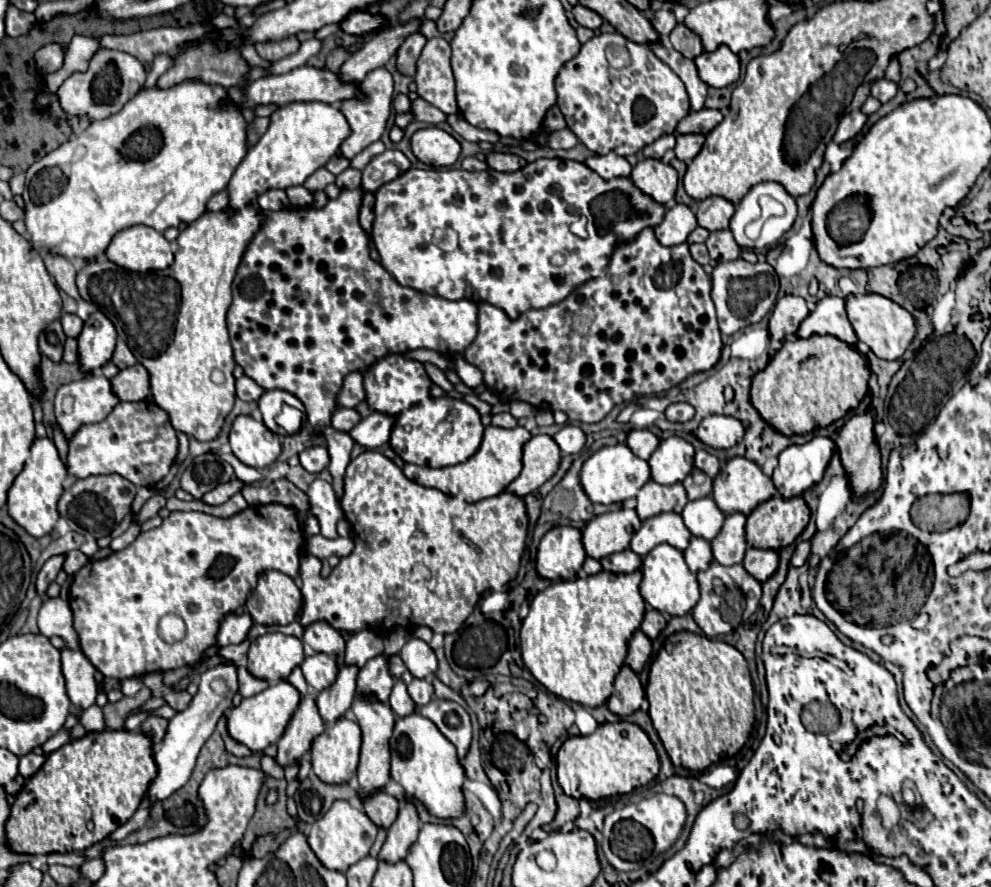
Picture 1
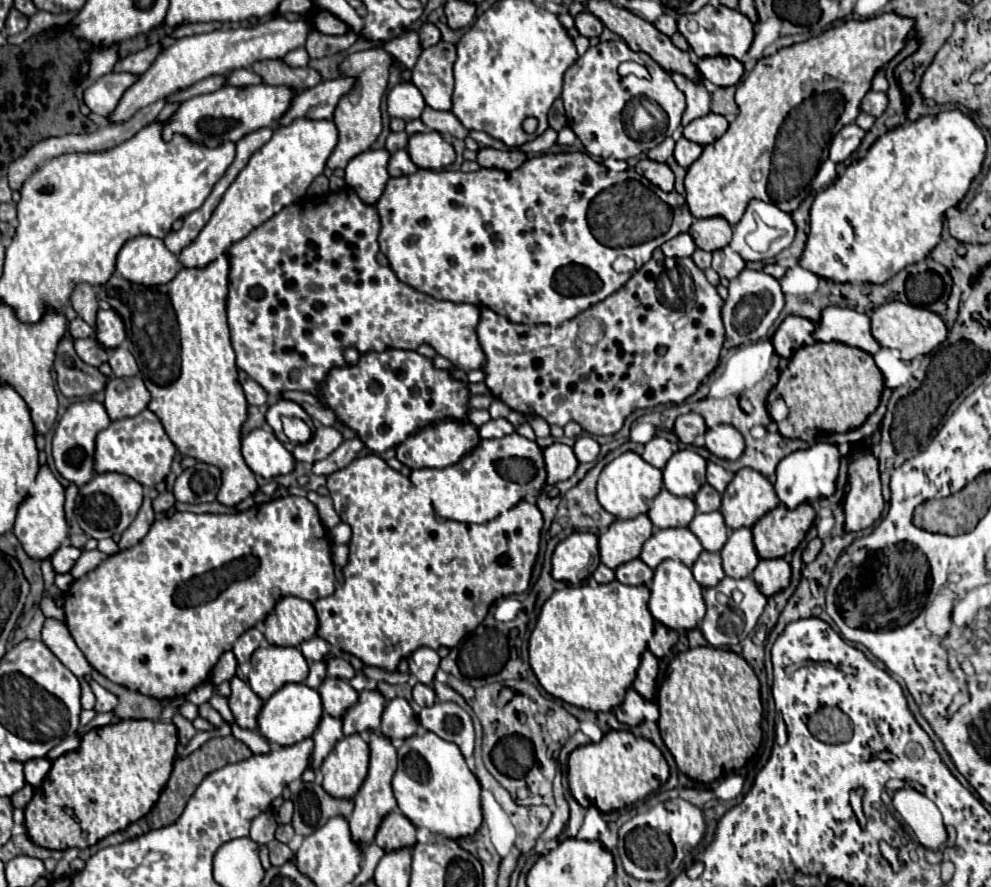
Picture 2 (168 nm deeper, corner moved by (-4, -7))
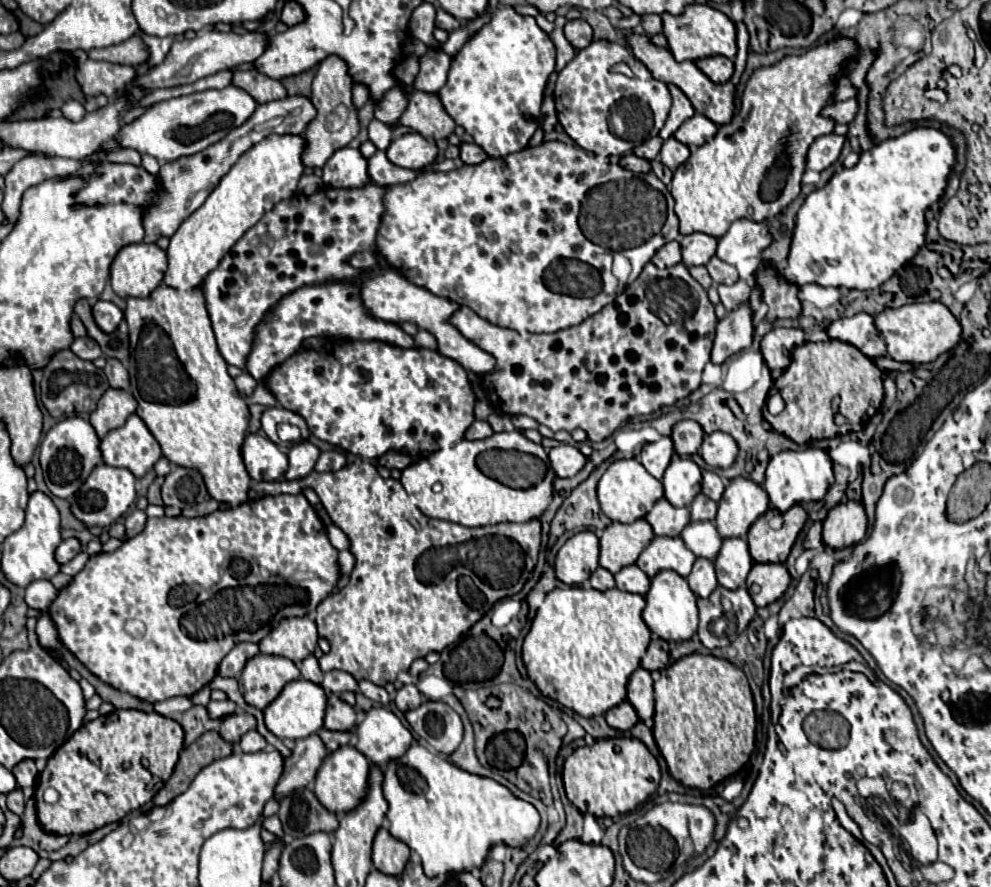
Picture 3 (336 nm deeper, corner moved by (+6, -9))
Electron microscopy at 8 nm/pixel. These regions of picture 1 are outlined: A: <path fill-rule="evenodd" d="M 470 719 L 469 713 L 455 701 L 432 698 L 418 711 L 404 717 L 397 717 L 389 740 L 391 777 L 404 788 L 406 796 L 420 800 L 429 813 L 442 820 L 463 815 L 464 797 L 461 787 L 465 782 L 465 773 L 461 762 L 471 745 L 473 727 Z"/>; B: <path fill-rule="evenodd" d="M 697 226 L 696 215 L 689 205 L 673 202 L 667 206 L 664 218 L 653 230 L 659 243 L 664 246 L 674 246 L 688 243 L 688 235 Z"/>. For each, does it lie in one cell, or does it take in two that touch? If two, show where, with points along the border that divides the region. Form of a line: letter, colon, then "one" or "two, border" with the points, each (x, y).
A: two, border (418, 712), (428, 718), (455, 748), (457, 759), (460, 762)
B: one

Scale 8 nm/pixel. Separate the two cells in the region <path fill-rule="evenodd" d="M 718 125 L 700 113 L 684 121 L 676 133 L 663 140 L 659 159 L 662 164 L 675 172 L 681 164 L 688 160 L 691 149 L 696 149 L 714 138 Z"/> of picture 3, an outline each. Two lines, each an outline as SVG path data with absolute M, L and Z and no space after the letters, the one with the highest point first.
M694 113L694 116L684 121L673 135L676 140L689 146L689 149L696 149L714 138L718 127L703 114Z
M674 135L668 140L663 140L663 145L660 150L659 159L662 164L668 167L671 172L675 172L681 164L688 160L691 149L686 144L682 144L679 140L674 138Z

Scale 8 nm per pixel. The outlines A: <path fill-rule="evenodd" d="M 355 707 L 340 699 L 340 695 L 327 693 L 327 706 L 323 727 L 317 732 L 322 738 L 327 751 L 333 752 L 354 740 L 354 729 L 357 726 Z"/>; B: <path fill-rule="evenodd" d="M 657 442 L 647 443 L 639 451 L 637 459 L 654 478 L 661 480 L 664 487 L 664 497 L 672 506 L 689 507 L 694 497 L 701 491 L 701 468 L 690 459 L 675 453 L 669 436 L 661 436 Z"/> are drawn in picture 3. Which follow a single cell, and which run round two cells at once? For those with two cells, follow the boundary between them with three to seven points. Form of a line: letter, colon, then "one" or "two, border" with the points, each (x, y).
A: two, border (323, 727), (332, 730), (353, 730)
B: two, border (675, 453), (671, 456), (661, 479)

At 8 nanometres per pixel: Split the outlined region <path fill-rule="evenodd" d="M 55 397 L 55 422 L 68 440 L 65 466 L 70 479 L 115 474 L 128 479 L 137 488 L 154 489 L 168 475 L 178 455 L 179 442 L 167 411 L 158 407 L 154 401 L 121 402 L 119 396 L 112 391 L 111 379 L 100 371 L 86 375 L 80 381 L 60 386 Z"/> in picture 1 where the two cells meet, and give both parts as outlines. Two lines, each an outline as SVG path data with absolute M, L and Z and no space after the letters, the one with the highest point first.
M100 371L86 375L80 381L73 381L60 386L55 397L53 405L55 422L60 426L67 440L74 436L74 433L78 432L80 426L104 421L114 407L121 403L119 396L112 391L111 379L108 379Z
M154 401L121 402L104 421L84 424L68 440L65 466L70 479L85 479L91 475L120 475L137 488L154 489L160 483L178 455L178 437L167 411Z

